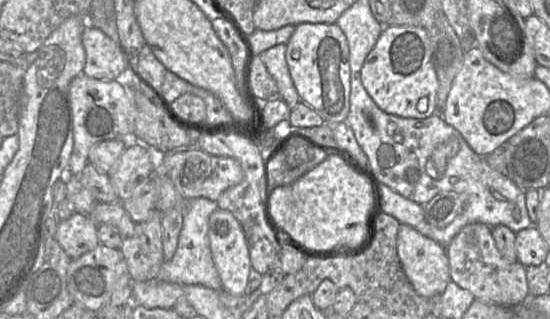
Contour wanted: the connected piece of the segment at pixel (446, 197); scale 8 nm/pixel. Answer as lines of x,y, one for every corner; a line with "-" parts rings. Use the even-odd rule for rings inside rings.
440,192
421,206
425,220
434,227
442,228
461,215
465,208
465,197
456,192

